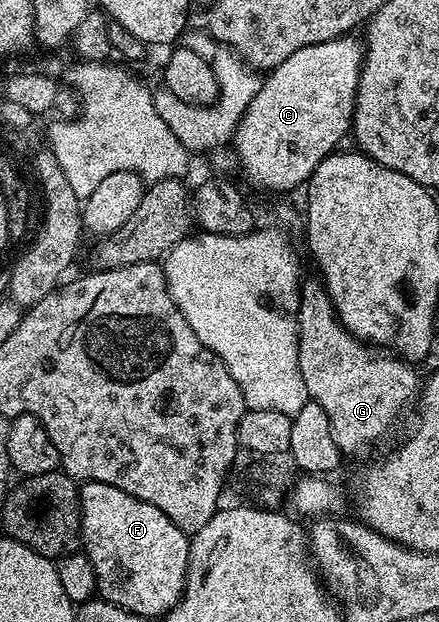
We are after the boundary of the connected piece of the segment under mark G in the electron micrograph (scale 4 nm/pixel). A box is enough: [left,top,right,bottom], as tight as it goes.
[298,278,420,457]

